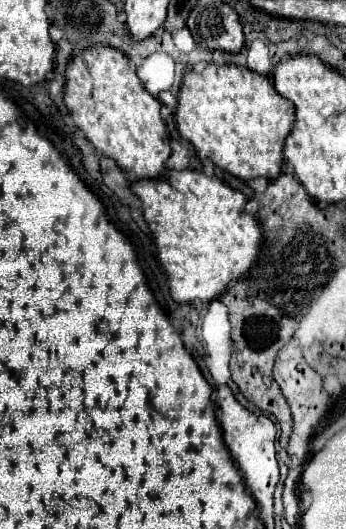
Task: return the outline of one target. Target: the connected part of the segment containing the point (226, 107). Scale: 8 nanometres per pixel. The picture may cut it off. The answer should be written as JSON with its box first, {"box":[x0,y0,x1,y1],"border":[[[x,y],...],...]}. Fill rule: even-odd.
{"box":[174,63,294,181],"border":[[[210,63],[204,71],[188,69],[180,85],[174,117],[180,135],[196,147],[198,157],[210,159],[240,179],[264,177],[270,181],[280,175],[294,105],[276,93],[270,77],[228,63]]]}

